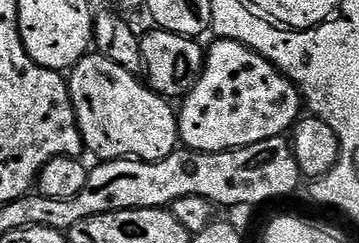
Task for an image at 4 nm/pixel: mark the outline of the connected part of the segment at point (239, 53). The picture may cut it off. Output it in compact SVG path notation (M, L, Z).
M216 39L213 44L206 51L203 75L179 104L179 142L189 151L218 153L254 145L258 141L291 132L302 115L302 96L295 83L291 83L271 61L251 51L245 43L239 43L236 39Z

